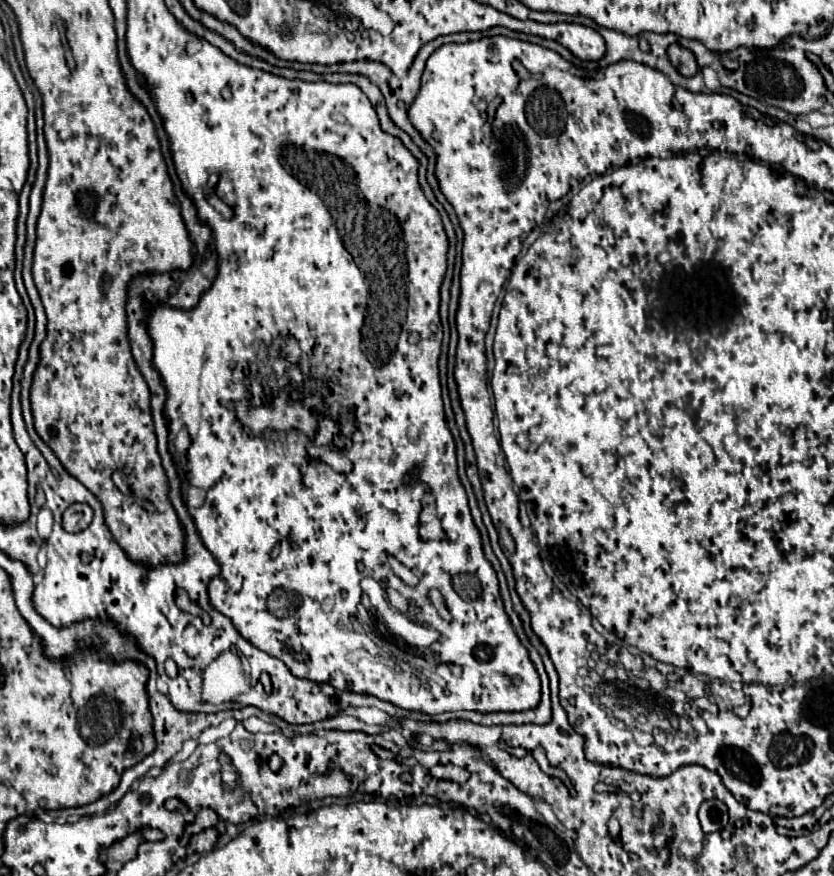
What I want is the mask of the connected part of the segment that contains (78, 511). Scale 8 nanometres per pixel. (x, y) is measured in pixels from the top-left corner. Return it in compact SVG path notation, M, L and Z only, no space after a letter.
M75 503L67 507L63 513L63 529L69 533L79 533L89 527L91 519L93 519L91 507L85 503Z

